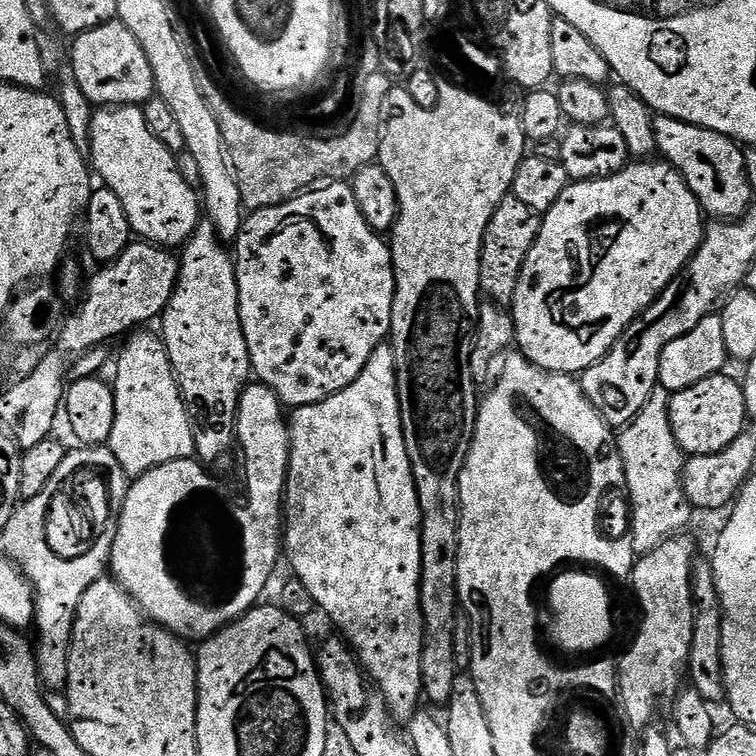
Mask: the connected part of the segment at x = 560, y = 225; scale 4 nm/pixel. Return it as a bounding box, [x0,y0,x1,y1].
[510,158,706,374]

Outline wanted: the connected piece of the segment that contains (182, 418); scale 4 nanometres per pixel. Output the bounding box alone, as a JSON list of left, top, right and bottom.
[106,330,197,478]

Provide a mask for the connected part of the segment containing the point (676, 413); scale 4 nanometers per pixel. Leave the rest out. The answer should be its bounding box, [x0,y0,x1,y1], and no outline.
[668,374,749,456]

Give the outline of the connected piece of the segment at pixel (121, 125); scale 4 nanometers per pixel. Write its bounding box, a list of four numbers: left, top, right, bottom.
[90,104,202,250]

